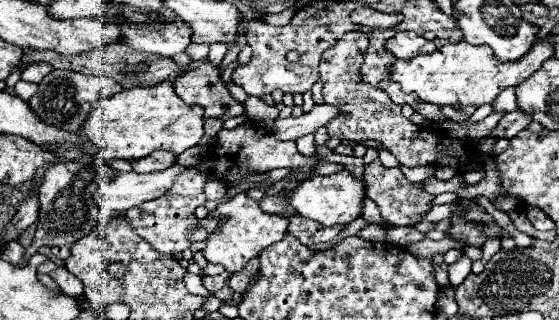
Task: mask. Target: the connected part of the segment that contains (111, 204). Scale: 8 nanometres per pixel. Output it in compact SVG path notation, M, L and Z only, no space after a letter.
M174 164L162 172L122 172L108 186L96 192L96 204L100 210L126 212L128 208L138 206L140 202L162 196L172 186L174 178L184 170L186 166Z

